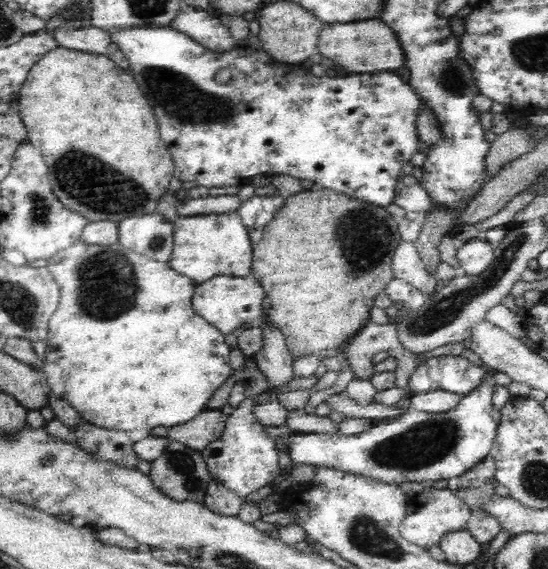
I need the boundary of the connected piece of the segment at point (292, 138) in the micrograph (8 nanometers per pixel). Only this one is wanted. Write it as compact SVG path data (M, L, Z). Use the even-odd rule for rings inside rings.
M115 26L113 30L107 30L107 36L111 42L117 44L128 58L135 82L143 91L147 102L155 113L162 144L168 147L171 156L173 156L174 176L182 181L186 187L199 185L207 188L230 189L231 186L242 187L249 184L249 180L257 175L287 174L287 176L293 176L299 180L309 180L316 187L331 189L348 197L369 202L372 205L387 207L393 202L395 184L397 184L397 178L401 174L403 164L410 162L411 158L419 151L421 140L417 136L415 114L417 114L417 108L423 106L424 102L415 91L411 90L407 80L393 73L393 71L350 73L344 77L315 76L311 72L305 71L301 65L277 62L263 49L253 50L247 45L236 45L227 51L209 50L190 36L175 30L171 26ZM223 68L229 70L229 80L224 84L219 84L215 80L215 74Z

